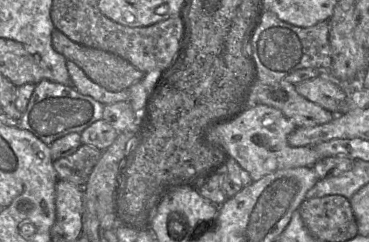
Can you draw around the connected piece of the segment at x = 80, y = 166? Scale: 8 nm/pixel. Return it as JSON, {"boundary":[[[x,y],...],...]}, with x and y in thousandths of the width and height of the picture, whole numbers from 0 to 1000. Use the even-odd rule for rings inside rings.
{"boundary":[[[222,595],[198,636],[144,665],[157,744],[179,744],[228,777],[276,632],[257,603]]]}

